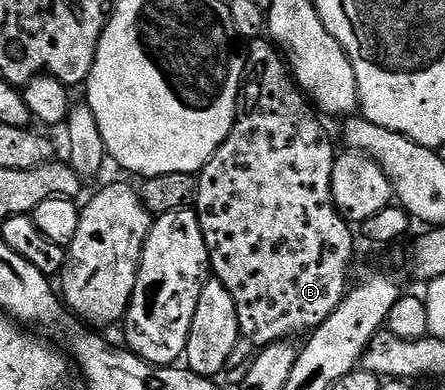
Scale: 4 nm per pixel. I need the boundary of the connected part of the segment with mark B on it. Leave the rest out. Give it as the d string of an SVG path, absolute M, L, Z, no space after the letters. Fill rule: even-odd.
M250 40L241 93L237 97L237 120L215 155L211 155L209 162L196 174L195 208L209 248L212 276L231 291L241 337L256 347L297 339L293 337L318 329L335 307L339 307L350 284L354 226L342 217L333 202L331 175L335 148L320 119L318 110L301 92L272 40Z

